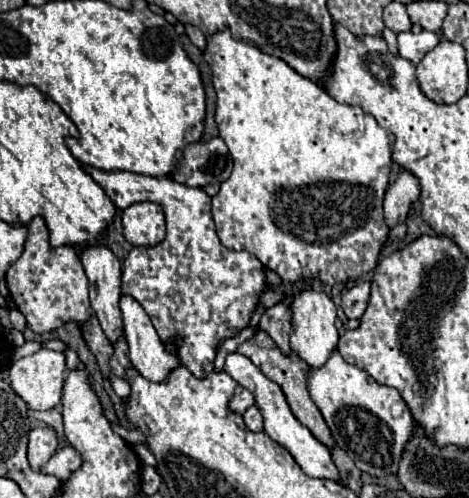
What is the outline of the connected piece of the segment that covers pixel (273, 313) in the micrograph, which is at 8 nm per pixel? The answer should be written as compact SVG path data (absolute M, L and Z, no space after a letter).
M279 303L271 309L265 311L265 315L259 321L259 327L265 329L273 341L277 343L277 347L281 349L283 355L291 353L289 347L289 329L291 329L291 317L289 317L289 309L285 303Z

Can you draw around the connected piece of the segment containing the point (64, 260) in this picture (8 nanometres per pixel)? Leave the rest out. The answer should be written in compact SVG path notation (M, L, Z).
M41 217L29 223L29 237L21 257L7 269L7 287L17 305L25 315L33 333L43 335L63 327L69 321L77 325L89 323L91 303L89 303L89 281L85 277L81 259L73 247L51 247L49 231Z

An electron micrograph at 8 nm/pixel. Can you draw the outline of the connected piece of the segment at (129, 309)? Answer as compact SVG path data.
M123 295L119 305L121 305L121 313L123 313L123 325L125 325L125 339L127 339L127 345L129 345L129 357L131 357L131 361L133 361L135 369L137 369L147 381L165 383L165 381L169 379L169 373L179 367L177 357L163 347L163 341L159 339L155 327L151 325L149 315L143 311L143 307L141 307L135 299Z

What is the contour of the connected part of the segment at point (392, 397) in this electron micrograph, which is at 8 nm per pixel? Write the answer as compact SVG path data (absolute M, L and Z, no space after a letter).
M333 351L321 369L311 369L309 393L323 413L337 447L341 447L361 471L369 473L371 477L397 475L397 465L415 429L411 413L405 405L401 415L393 415L391 411L393 405L403 403L397 389L375 383L365 371L345 363L339 351Z

